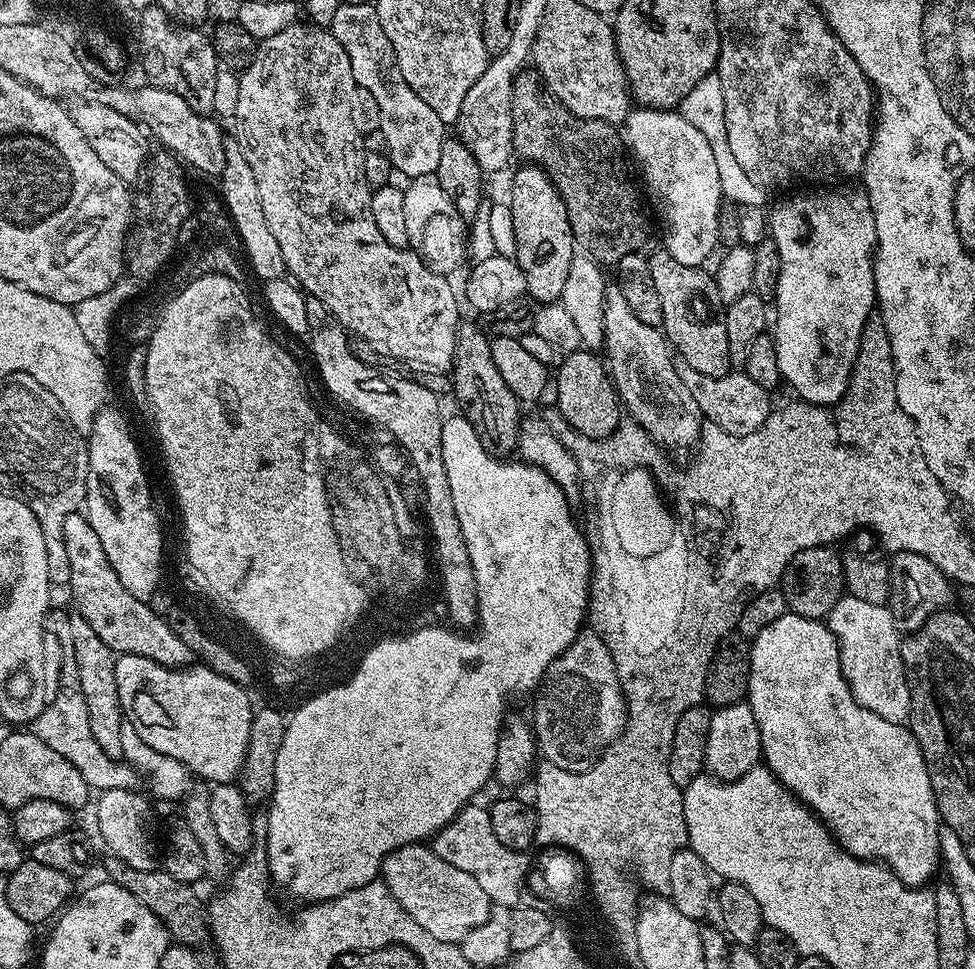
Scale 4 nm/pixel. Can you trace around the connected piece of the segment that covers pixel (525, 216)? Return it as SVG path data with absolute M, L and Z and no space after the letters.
M525 163L512 176L512 193L506 197L510 218L514 218L515 262L526 274L526 293L541 305L559 301L566 287L566 274L574 255L574 241L566 202L542 168Z

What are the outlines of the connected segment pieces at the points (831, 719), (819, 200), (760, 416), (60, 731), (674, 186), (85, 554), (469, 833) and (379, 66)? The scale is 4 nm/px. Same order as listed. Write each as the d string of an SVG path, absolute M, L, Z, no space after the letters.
M785 614L782 618L778 618L778 622L770 622L770 626L766 626L766 630L762 630L762 634L758 634L756 639L751 641L751 646L752 661L750 662L750 682L748 683L746 703L754 710L754 722L758 722L763 763L792 791L792 795L797 800L807 804L819 816L820 821L828 827L828 831L835 836L836 841L849 854L857 856L860 860L870 860L884 865L904 884L927 885L929 883L927 880L935 874L936 868L938 872L942 864L940 843L938 842L942 821L940 812L936 808L934 790L930 786L930 774L926 770L924 755L914 738L912 729L904 724L886 722L886 718L878 718L878 714L866 710L854 698L854 694L842 674L840 647L824 620L811 620L810 618Z
M824 186L819 190L804 190L797 196L788 196L770 212L770 236L778 246L782 258L782 274L778 274L778 290L774 301L774 323L770 328L776 343L778 370L785 385L796 388L806 404L831 406L848 392L848 379L856 369L860 349L860 335L876 304L874 282L874 249L876 227L874 210L863 187Z
M682 359L676 360L676 369L678 378L686 382L686 390L690 390L694 402L698 402L701 417L707 423L717 424L726 430L726 434L754 434L754 430L758 430L758 426L762 426L762 422L766 422L766 418L774 411L774 403L768 397L771 396L769 389L758 386L758 382L754 382L754 378L747 376L743 370L733 370L722 378L710 378L710 374L698 374L690 362Z
M61 618L56 624L56 640L64 651L64 661L60 664L60 689L45 703L42 714L32 721L30 728L36 737L50 750L62 754L66 762L78 766L78 774L86 778L89 789L97 793L119 788L139 789L142 777L131 764L123 759L110 756L98 746L93 731L90 730L90 717L86 714L86 698L82 698L82 682L78 682L78 662L74 662L74 638L70 638L70 626L67 619Z
M637 107L624 119L622 139L631 159L633 156L640 163L649 190L664 207L668 229L662 232L663 251L686 266L701 267L703 260L718 248L718 214L724 195L706 134L686 122L679 111Z
M83 511L66 518L62 525L62 538L66 538L66 554L70 557L67 587L72 591L75 611L90 622L94 634L98 634L112 652L121 656L150 658L167 668L183 668L193 663L194 657L186 642L182 642L170 626L160 624L160 620L148 612L146 603L138 601L130 590L126 590L126 586L122 586L118 574L114 574L114 566L110 566L110 558L106 558L106 550L102 550L102 542L94 526L90 526Z
M476 802L468 804L450 823L443 825L430 841L431 850L434 854L438 854L438 858L450 862L450 866L458 866L458 870L466 870L466 874L470 874L470 878L474 878L474 882L478 882L478 886L482 886L482 890L486 890L488 899L492 901L493 905L513 910L519 909L525 903L524 896L529 895L529 857L518 850L510 850L510 846L502 846L502 842L498 842L498 838L494 834L494 826L490 826L488 808L484 806L479 808L478 805L479 803Z
M342 2L334 13L330 27L334 38L342 42L342 50L350 58L350 70L356 79L356 87L370 90L374 94L374 102L378 102L380 111L379 132L386 138L388 157L392 159L392 167L404 178L414 176L431 176L438 170L438 158L442 155L442 142L446 138L446 126L414 90L402 78L402 70L398 70L398 62L394 54L394 46L390 46L390 38L386 38L386 30L382 30L382 22L376 13L375 3L348 4Z

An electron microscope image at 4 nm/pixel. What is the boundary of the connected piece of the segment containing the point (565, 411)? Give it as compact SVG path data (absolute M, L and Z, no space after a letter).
M592 350L567 353L555 369L554 381L558 386L556 407L559 408L562 418L566 418L568 425L578 434L601 440L614 434L620 427L622 405L619 396L616 395L616 387L612 385L605 361L596 356L599 355Z

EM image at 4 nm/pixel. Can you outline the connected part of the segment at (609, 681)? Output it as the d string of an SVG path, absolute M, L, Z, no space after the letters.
M581 630L574 642L544 672L544 679L535 689L536 720L534 735L539 755L547 763L571 772L585 772L603 756L608 747L624 733L628 722L628 707L624 705L624 692L620 688L620 678L616 673L614 658L602 642L598 633Z

